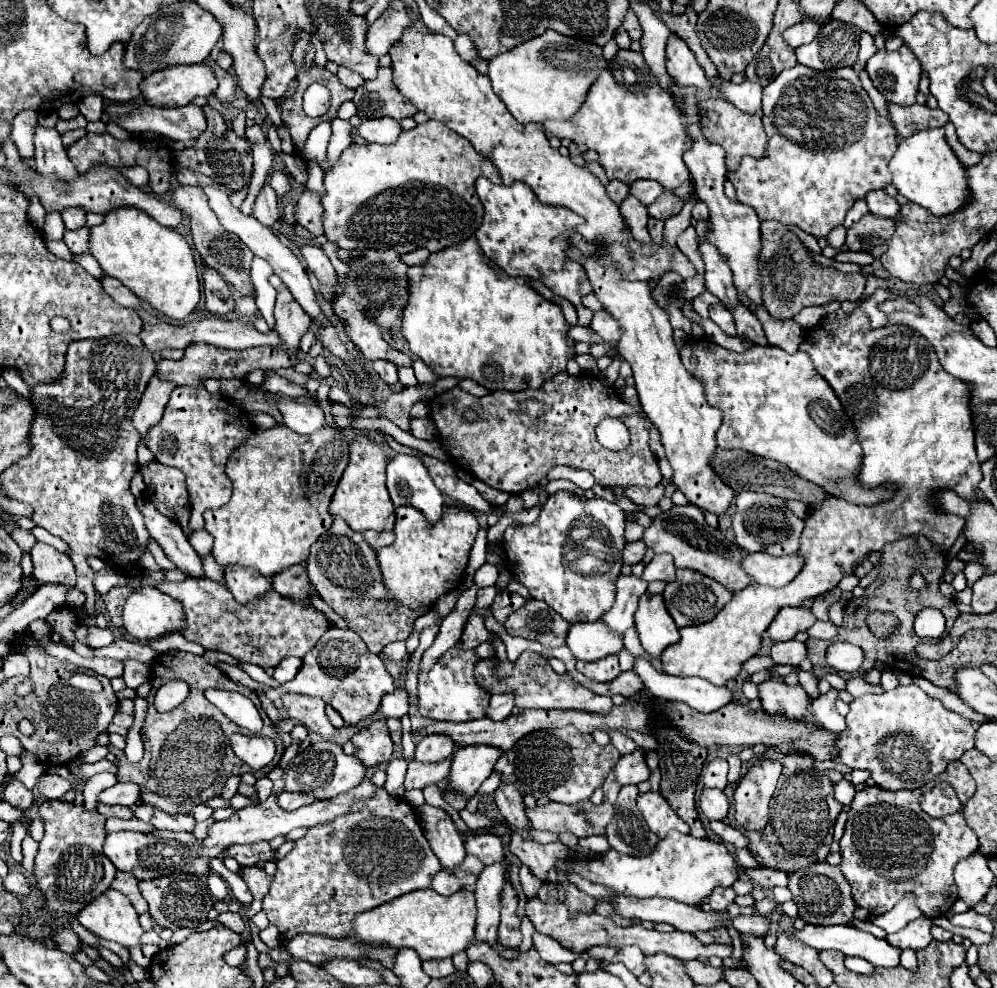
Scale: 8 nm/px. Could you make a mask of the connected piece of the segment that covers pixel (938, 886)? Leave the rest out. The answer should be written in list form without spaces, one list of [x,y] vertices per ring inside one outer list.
[[[960,760],[950,762],[942,776],[936,776],[914,790],[888,792],[878,786],[866,786],[856,792],[840,840],[840,870],[852,886],[856,906],[866,908],[872,916],[892,910],[906,894],[916,896],[916,906],[928,918],[946,916],[956,902],[954,868],[962,858],[978,850],[978,838],[966,826],[960,812],[944,818],[930,818],[920,810],[918,798],[922,792],[942,780],[956,790],[962,804],[966,804],[976,792],[976,784]]]

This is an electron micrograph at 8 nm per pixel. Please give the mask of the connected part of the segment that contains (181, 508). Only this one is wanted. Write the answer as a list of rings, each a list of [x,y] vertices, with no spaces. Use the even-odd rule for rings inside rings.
[[[158,460],[148,462],[140,468],[142,480],[146,484],[146,498],[154,508],[168,516],[170,520],[178,522],[182,530],[188,534],[190,526],[186,524],[190,512],[190,500],[186,492],[186,476],[178,468],[170,468],[160,464]]]

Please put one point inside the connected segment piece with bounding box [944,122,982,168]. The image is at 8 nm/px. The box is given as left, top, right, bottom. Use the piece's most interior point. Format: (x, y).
(968, 158)

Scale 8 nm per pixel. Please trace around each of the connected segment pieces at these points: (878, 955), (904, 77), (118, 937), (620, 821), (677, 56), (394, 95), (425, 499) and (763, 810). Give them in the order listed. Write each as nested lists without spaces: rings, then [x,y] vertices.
[[[806,924],[804,930],[796,932],[794,926],[784,928],[786,934],[794,936],[796,940],[820,950],[840,950],[846,956],[860,956],[874,966],[894,968],[900,964],[900,948],[890,946],[886,940],[872,936],[870,932],[858,930],[852,924],[846,926],[810,926]]]
[[[900,46],[894,52],[878,50],[866,62],[866,70],[886,102],[898,106],[912,106],[916,102],[922,68],[910,48]]]
[[[112,888],[86,904],[86,908],[78,912],[78,922],[100,938],[114,940],[122,946],[138,946],[144,932],[130,900]]]
[[[622,786],[614,804],[614,820],[610,820],[606,828],[606,838],[620,854],[646,856],[654,850],[660,838],[650,832],[640,810],[636,808],[636,798],[638,786]]]
[[[670,34],[670,40],[666,44],[666,70],[682,86],[710,88],[704,70],[696,62],[694,52],[676,34]]]
[[[380,68],[374,80],[368,80],[364,82],[364,86],[356,88],[354,104],[358,108],[358,116],[364,120],[382,116],[402,120],[418,112],[412,104],[404,100],[404,96],[394,86],[392,68]]]
[[[398,454],[388,462],[386,476],[386,488],[396,508],[414,506],[430,524],[440,520],[446,502],[420,460]]]
[[[758,760],[738,782],[734,792],[736,820],[746,830],[760,830],[769,820],[769,804],[782,764],[776,760]]]

